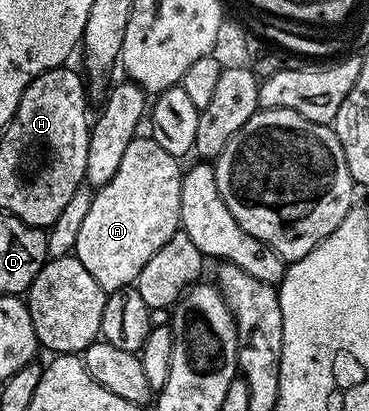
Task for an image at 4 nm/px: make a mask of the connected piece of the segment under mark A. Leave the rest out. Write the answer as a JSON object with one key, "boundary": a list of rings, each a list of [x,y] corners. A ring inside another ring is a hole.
{"boundary":[[[137,136],[126,148],[118,172],[95,191],[74,256],[105,292],[133,285],[146,260],[180,230],[181,177],[181,159],[170,156],[151,136]]]}

